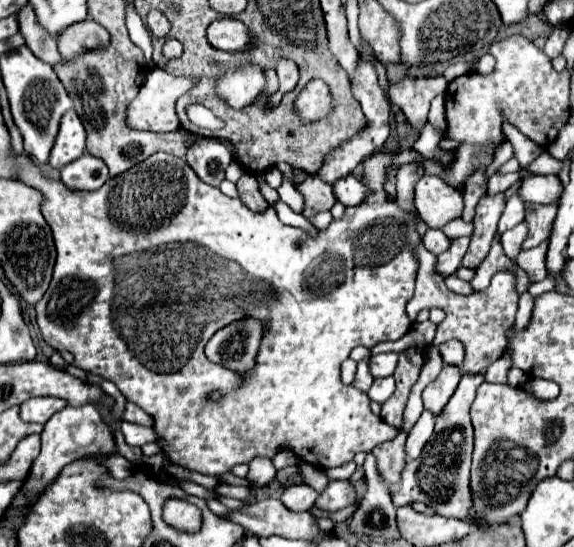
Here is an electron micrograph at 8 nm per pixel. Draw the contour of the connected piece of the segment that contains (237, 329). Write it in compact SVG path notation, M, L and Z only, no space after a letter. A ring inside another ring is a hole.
M256 317L232 321L212 335L206 345L206 357L214 363L226 365L232 371L250 375L256 365L264 325Z

